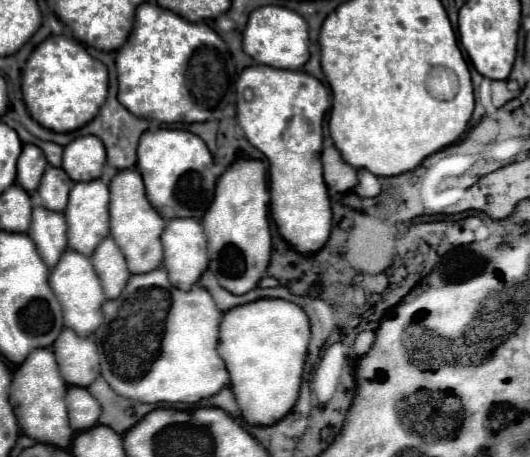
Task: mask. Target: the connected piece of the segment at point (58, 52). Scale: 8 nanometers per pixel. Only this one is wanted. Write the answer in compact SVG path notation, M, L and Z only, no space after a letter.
M50 35L28 57L22 71L22 93L30 115L46 129L70 133L96 117L108 95L108 69L76 39Z

